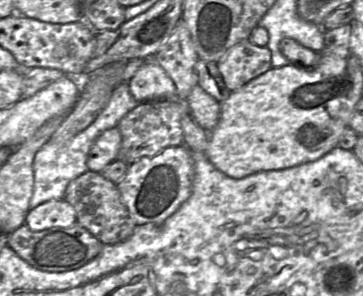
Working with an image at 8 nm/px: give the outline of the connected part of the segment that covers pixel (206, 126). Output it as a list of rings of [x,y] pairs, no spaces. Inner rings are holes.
[[[199,84],[191,89],[187,104],[194,119],[204,130],[211,132],[216,127],[220,118],[220,103]]]

